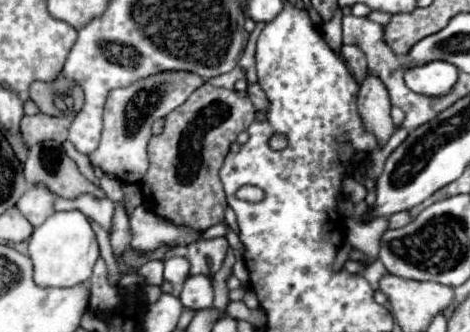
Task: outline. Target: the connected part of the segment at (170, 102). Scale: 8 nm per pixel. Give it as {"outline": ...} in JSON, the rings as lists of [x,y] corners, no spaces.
{"outline":[[[163,71],[139,79],[125,89],[113,89],[105,103],[99,149],[89,155],[91,163],[99,165],[105,173],[117,175],[123,183],[139,183],[147,171],[145,147],[153,135],[151,133],[153,123],[157,119],[163,119],[173,109],[177,109],[203,83],[205,79],[191,71]]]}

